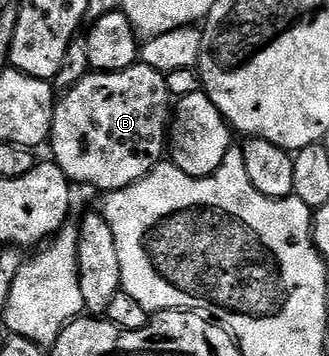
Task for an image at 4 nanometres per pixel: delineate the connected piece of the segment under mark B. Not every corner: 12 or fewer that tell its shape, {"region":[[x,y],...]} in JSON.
{"region":[[146,64],[55,103],[50,157],[110,192],[164,161],[173,99]]}

